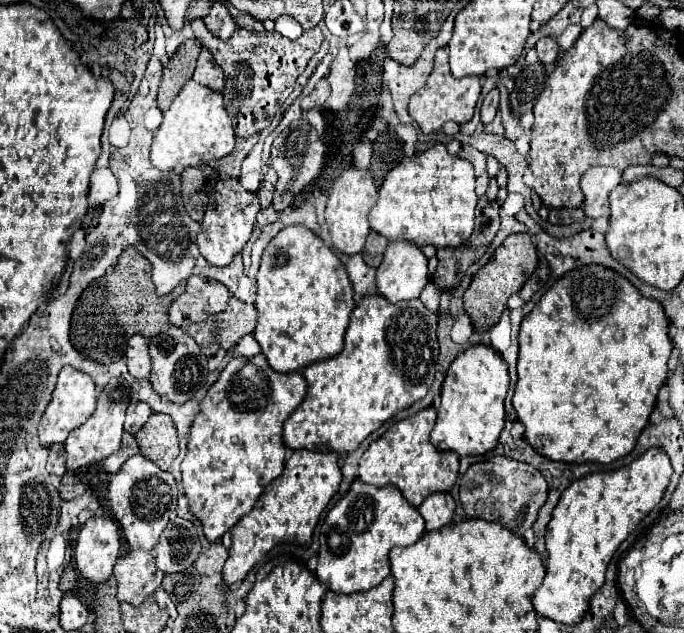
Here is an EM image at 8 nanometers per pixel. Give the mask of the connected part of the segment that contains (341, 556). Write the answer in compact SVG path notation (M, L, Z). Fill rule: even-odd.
M361 483L345 493L341 501L327 513L325 523L321 525L319 535L319 561L315 575L321 583L329 585L333 593L359 593L371 587L377 587L389 575L389 551L393 547L409 547L417 543L425 533L425 521L419 515L417 507L411 507L407 499L403 499L401 491L395 487L373 487Z

